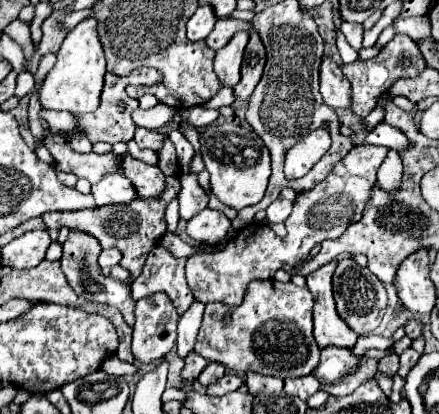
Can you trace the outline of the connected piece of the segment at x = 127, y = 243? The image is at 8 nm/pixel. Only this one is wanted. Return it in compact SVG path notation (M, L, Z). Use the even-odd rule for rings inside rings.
M168 177L166 179L166 189L160 197L152 201L136 199L130 201L128 205L108 205L108 207L96 207L96 209L82 209L82 211L62 211L62 213L44 213L42 219L46 221L48 229L62 229L68 227L70 231L84 231L100 241L104 249L116 247L122 253L120 265L130 271L130 275L136 279L142 273L144 261L150 253L150 249L162 239L166 233L166 221L164 221L164 211L168 203L178 195L180 183L178 177Z

